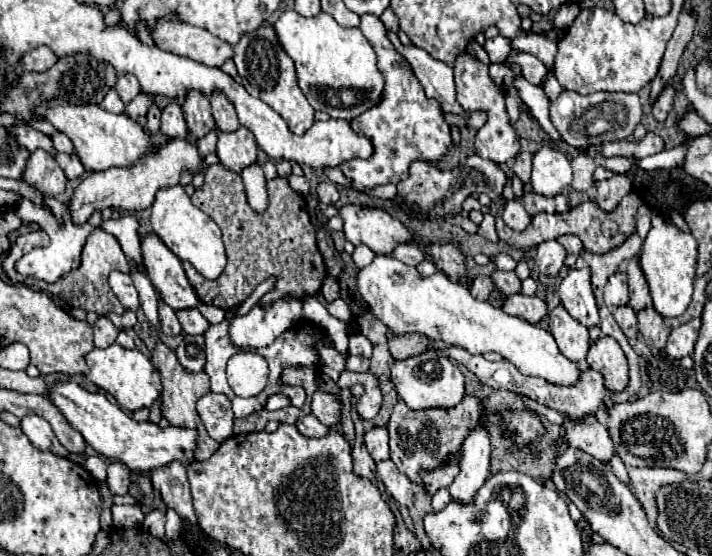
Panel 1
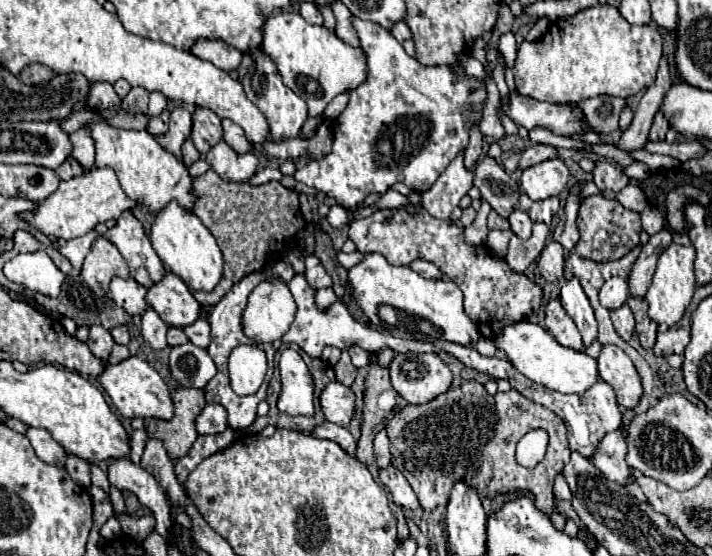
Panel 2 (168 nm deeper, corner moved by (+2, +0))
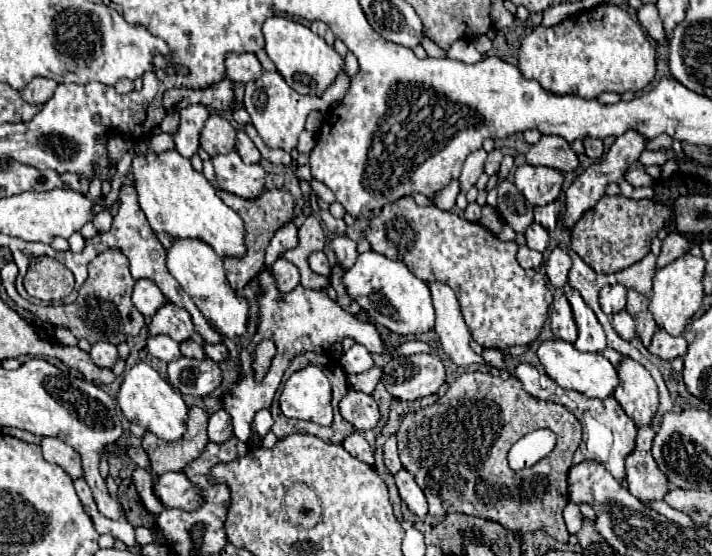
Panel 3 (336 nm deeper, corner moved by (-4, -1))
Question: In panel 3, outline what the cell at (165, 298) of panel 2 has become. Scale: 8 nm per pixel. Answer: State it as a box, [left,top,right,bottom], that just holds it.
[148,302,194,344]

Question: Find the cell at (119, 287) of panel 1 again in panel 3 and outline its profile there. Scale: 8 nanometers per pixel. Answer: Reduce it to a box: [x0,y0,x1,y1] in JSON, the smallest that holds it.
[132,278,168,318]

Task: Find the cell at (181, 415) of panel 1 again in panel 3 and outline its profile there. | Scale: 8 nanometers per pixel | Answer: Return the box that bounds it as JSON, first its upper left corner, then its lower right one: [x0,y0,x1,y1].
[142,408,208,476]

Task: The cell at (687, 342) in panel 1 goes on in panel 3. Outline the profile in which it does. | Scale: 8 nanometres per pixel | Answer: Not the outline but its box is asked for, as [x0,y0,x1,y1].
[648,330,686,360]

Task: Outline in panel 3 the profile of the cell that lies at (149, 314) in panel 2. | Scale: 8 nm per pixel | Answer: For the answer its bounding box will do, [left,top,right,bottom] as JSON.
[148,336,182,362]

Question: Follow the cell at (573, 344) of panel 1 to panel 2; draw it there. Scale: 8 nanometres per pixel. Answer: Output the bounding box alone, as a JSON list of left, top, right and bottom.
[546,299,584,351]

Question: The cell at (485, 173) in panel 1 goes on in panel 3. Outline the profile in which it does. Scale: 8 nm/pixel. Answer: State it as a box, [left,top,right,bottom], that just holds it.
[496,180,532,232]

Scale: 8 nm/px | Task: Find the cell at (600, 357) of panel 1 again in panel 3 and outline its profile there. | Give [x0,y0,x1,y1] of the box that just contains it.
[614,358,658,426]

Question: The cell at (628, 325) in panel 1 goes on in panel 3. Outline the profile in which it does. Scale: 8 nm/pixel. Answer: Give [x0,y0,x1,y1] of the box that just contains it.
[612,312,636,340]

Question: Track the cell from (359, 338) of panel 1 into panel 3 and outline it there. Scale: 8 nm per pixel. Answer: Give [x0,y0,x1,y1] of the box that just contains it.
[340,344,374,374]

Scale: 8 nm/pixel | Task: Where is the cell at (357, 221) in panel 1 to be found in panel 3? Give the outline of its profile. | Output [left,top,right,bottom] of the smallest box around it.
[366,198,552,348]

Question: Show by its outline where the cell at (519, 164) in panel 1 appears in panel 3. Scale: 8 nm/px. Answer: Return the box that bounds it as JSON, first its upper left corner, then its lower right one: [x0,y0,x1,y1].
[526,136,580,172]

